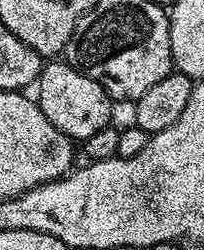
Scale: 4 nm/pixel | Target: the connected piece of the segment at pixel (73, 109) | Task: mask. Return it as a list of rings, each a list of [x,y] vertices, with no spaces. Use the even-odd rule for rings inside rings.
[[[65,61],[47,62],[38,74],[36,90],[36,102],[44,117],[48,117],[48,121],[52,121],[52,125],[56,125],[56,129],[60,129],[60,133],[69,139],[81,141],[92,137],[92,133],[111,126],[110,94],[96,81],[92,81],[92,77],[84,77],[84,73]]]

